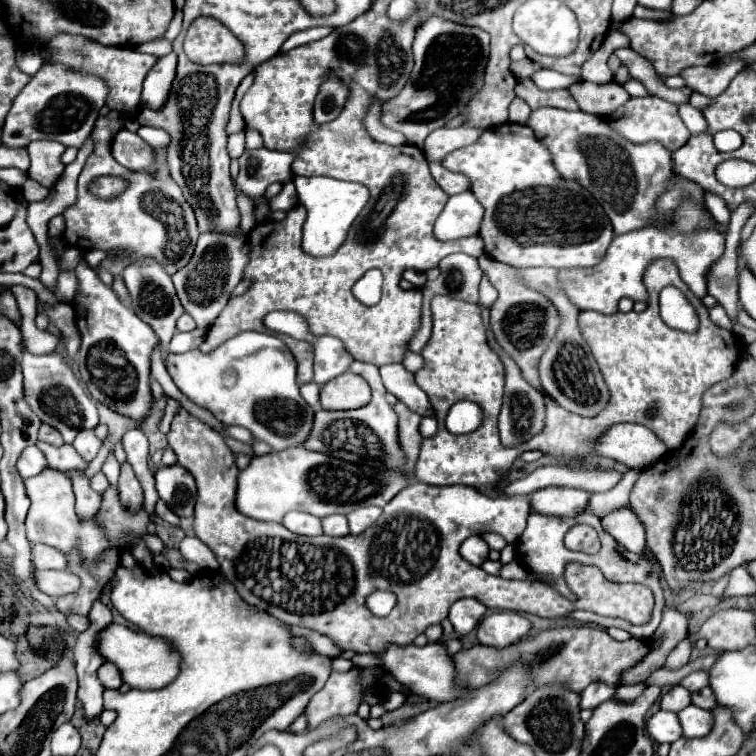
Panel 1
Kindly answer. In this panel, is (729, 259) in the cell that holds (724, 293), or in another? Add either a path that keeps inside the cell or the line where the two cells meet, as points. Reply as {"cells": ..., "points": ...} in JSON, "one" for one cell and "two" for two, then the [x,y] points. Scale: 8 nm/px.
{"cells":"one","points":[[730,276]]}

